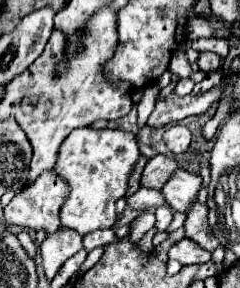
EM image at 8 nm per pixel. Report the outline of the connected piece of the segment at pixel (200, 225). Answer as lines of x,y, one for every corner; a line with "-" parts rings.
194,201
190,211
186,211
184,231
188,239
198,243
206,251
214,251
218,247
218,239
214,239
210,225
208,225
208,209
206,205
200,205
198,201

